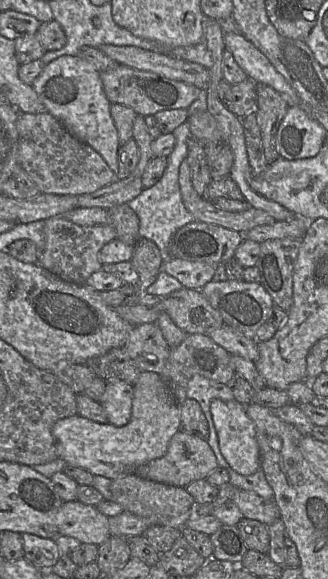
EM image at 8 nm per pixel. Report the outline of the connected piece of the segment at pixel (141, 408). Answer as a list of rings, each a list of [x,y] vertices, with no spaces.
[[[156,372],[140,373],[133,387],[131,419],[124,426],[98,423],[78,414],[58,420],[52,428],[58,458],[94,476],[113,480],[124,474],[135,474],[139,467],[164,456],[171,438],[181,430],[181,403],[176,400],[164,378]]]

